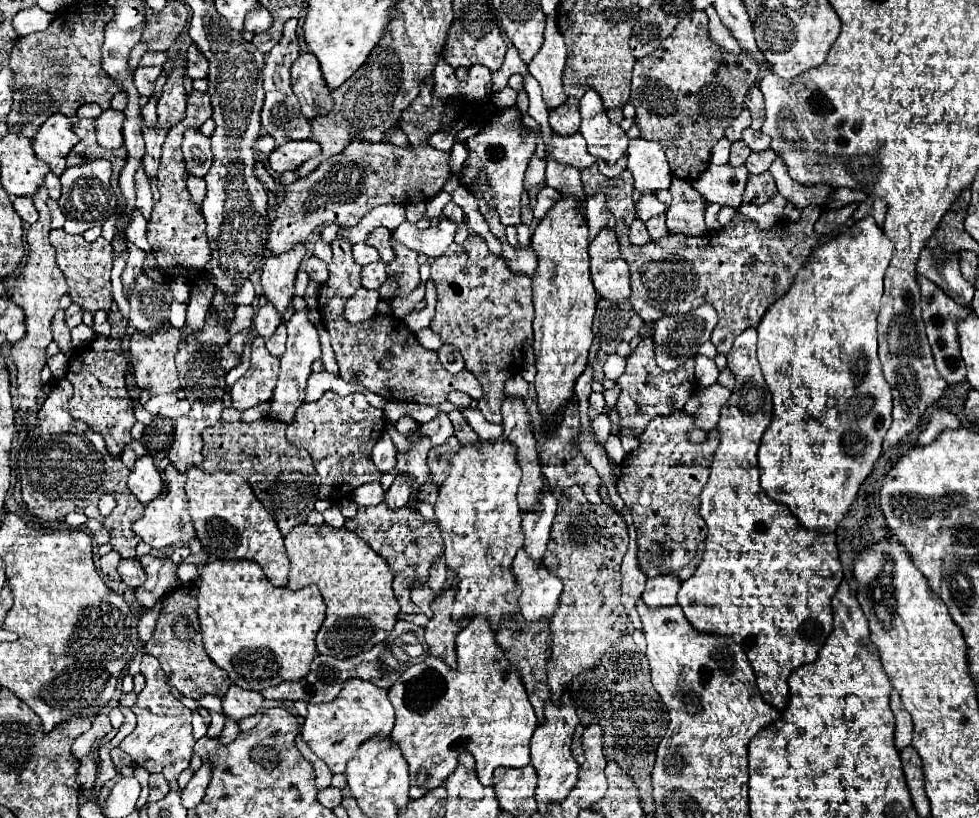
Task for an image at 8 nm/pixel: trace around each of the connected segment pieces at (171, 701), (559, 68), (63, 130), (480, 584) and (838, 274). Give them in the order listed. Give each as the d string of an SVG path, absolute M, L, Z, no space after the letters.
M145 654L141 660L141 674L145 676L145 688L137 694L137 702L133 706L137 726L121 742L121 750L125 750L137 766L149 772L159 772L167 780L175 780L185 768L189 768L195 746L195 738L191 734L191 710L185 708L177 696L173 696L169 678L157 658Z
M547 16L545 42L543 42L543 48L539 50L539 54L529 64L529 74L541 84L543 102L547 104L549 110L561 106L567 100L563 86L561 86L565 58L567 58L567 46L557 28L555 16Z
M53 114L39 128L33 140L33 150L39 160L49 164L55 176L61 176L67 168L65 158L77 144L77 134L71 128L71 120L63 114Z
M505 438L481 440L477 444L465 444L451 458L451 470L447 480L441 484L439 498L435 502L435 516L445 540L445 558L449 570L455 572L459 594L455 598L455 620L483 614L487 616L493 630L509 614L507 610L519 610L519 584L511 570L511 562L517 550L523 546L521 510L517 504L517 486L521 480L521 468L517 464L515 446Z
M865 216L863 220L857 220L853 226L847 228L847 232L839 234L831 242L815 248L811 252L809 264L799 268L795 274L795 280L791 282L785 296L781 296L769 310L763 314L761 324L757 326L759 340L757 340L757 358L761 364L761 372L765 376L765 382L773 394L773 420L769 428L765 430L759 446L759 474L761 474L761 488L767 492L767 496L775 502L783 502L795 518L809 530L819 532L833 532L837 524L845 518L849 512L849 506L853 504L859 486L867 478L867 474L873 470L873 464L877 462L881 454L881 442L885 432L891 426L891 390L883 376L881 362L877 358L877 314L879 314L879 300L883 296L883 274L889 266L891 254L893 254L893 242L883 234L883 230L875 224L873 216Z

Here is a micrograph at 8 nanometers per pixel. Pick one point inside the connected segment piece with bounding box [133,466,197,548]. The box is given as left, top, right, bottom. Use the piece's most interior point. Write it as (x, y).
(166, 521)

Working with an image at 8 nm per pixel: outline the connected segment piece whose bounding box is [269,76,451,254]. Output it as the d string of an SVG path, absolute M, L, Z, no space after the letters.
M433 76L425 78L421 82L421 86L419 86L421 88L419 96L399 116L399 128L407 134L411 150L397 148L397 146L393 146L389 142L371 144L371 142L353 138L341 154L323 160L313 174L293 182L293 184L289 184L285 188L285 200L277 208L277 218L273 220L273 224L269 228L269 248L271 248L271 252L281 254L281 252L291 250L291 246L295 246L301 240L307 240L307 236L321 224L337 222L339 226L355 226L375 206L389 204L389 202L403 202L403 204L425 202L425 200L429 200L429 198L433 198L433 196L437 196L441 192L441 186L451 176L451 170L449 170L451 152L439 152L439 150L429 146L429 136L443 128L443 116L445 116L443 110L445 110L445 104L447 104L447 100L441 100L441 98L437 98L433 94L433 82L435 82Z

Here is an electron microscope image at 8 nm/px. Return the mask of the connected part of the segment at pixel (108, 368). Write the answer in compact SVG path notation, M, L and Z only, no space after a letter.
M113 334L96 335L93 342L73 350L65 378L73 386L73 396L69 400L71 416L85 420L95 432L105 438L109 454L119 456L131 442L131 428L137 422L133 416L135 404L127 390L127 362L123 342L113 338Z

